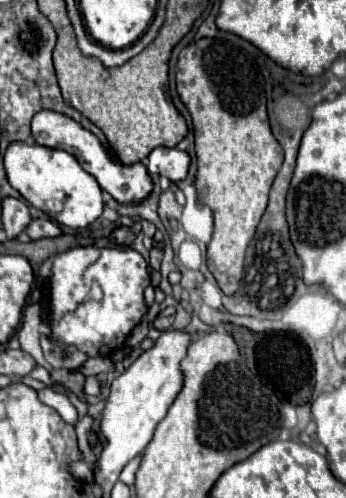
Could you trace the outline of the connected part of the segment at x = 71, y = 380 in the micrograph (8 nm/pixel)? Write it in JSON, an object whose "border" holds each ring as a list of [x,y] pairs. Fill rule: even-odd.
{"border":[[[65,368],[55,370],[51,376],[53,376],[53,382],[71,388],[71,390],[83,400],[83,384],[85,384],[85,376],[81,376],[77,370],[65,370]]]}

